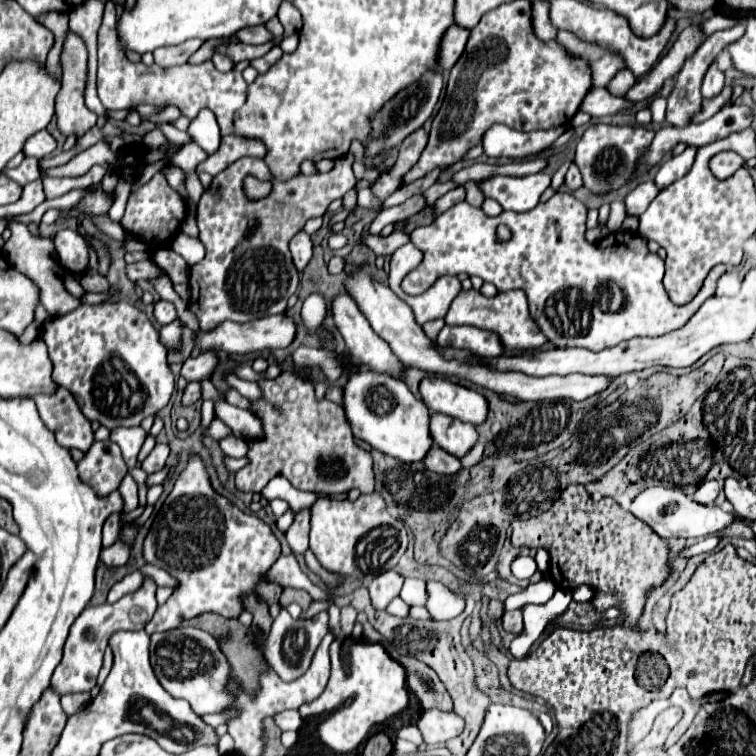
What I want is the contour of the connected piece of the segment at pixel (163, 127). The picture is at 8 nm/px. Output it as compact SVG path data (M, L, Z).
M159 122L156 123L156 126L171 142L176 144L187 144L192 142L191 137L186 131L180 131L169 123Z

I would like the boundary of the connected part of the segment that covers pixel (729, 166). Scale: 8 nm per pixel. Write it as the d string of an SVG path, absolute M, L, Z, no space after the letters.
M720 152L710 160L710 170L718 180L730 178L742 166L744 166L744 158L734 152Z

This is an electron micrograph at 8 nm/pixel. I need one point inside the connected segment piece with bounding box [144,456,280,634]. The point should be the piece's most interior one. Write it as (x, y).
(217, 552)

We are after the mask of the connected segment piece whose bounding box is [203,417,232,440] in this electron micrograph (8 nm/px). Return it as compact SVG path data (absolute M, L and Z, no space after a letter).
M216 417L210 423L209 428L204 432L203 438L211 436L213 439L221 440L230 434L232 434L231 429Z

